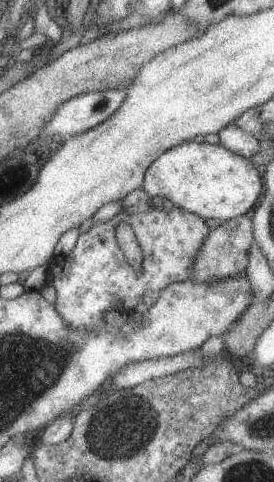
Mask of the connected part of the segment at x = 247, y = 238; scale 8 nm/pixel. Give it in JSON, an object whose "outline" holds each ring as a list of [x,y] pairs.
{"outline":[[[250,214],[221,221],[219,226],[209,229],[205,242],[201,244],[201,250],[197,250],[197,258],[193,260],[193,276],[190,280],[209,282],[245,274],[251,242],[254,240]]]}

